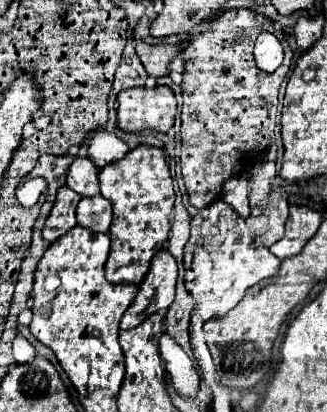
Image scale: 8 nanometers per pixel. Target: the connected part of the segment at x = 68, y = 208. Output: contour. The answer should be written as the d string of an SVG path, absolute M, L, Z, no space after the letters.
M65 185L57 191L57 201L55 201L55 205L45 221L45 227L43 227L43 241L47 245L77 225L75 209L77 209L79 199L81 197Z

